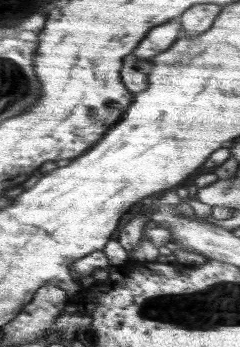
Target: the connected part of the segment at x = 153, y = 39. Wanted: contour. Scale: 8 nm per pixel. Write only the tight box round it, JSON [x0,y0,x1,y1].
[132,20,182,58]

